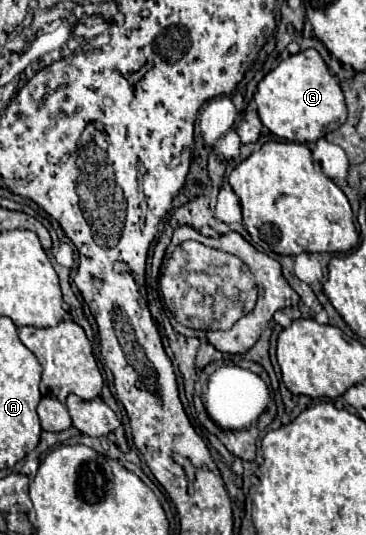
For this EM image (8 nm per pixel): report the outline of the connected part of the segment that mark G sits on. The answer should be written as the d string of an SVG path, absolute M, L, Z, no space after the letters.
M315 48L289 56L269 72L257 86L255 104L263 126L291 142L315 142L339 128L347 118L343 92Z

